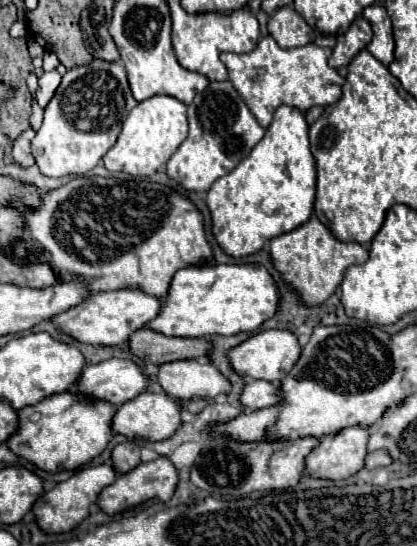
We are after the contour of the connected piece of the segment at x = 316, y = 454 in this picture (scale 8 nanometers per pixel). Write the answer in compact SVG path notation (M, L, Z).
M347 427L335 435L325 435L307 457L305 473L323 479L347 479L365 465L367 427Z

